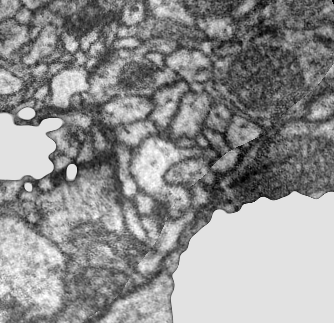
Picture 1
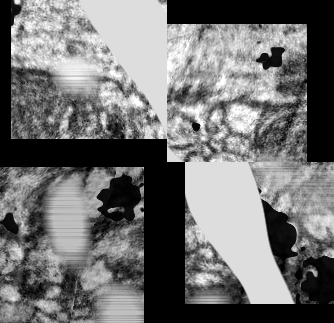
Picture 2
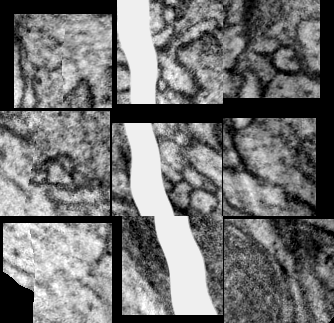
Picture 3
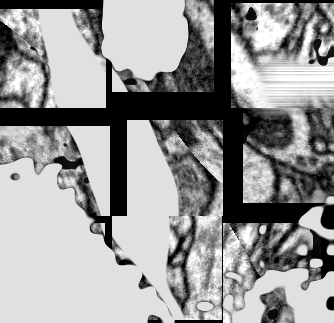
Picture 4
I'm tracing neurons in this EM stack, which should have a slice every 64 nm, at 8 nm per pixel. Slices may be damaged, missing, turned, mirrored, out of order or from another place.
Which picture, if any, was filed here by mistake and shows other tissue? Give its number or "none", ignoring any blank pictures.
4

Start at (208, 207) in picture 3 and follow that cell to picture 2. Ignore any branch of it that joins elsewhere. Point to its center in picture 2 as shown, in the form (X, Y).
(243, 118)

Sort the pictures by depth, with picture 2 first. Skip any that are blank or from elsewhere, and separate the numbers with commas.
2, 1, 3

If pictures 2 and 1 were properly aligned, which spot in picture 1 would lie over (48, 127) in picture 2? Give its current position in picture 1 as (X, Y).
(88, 261)

